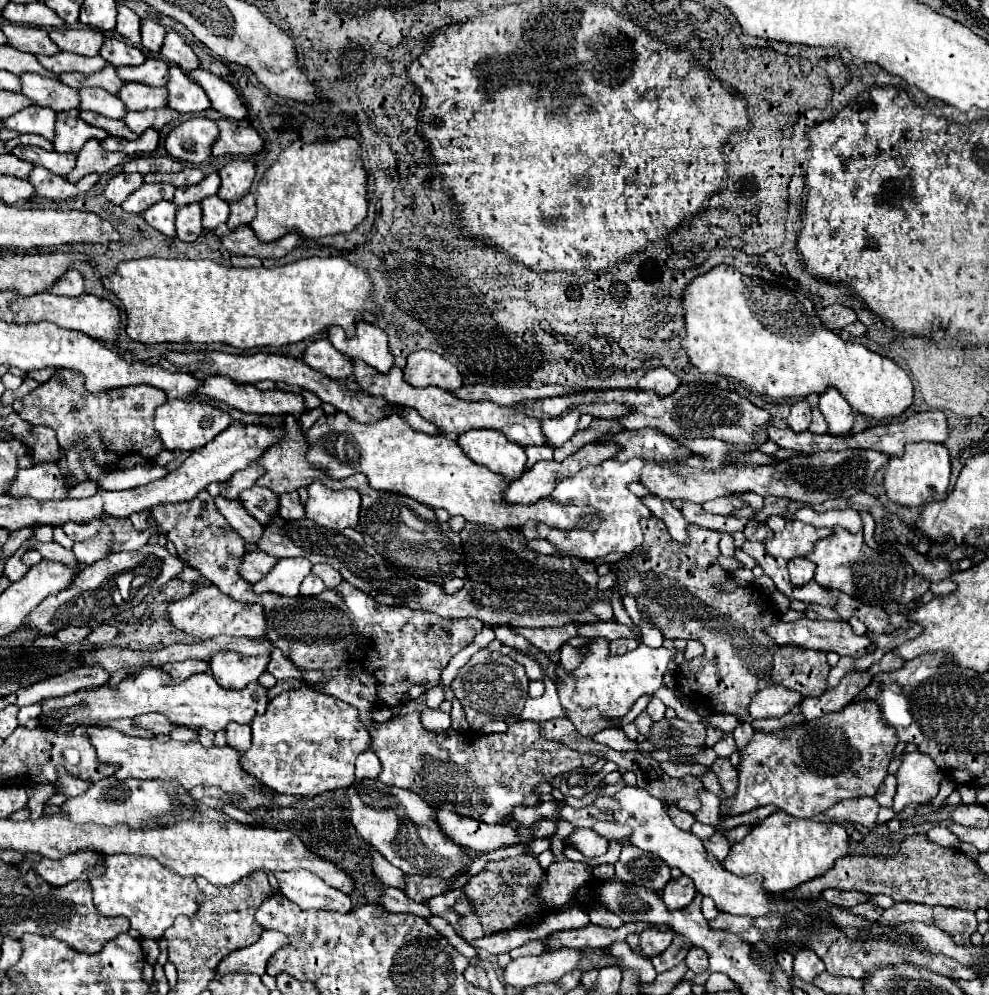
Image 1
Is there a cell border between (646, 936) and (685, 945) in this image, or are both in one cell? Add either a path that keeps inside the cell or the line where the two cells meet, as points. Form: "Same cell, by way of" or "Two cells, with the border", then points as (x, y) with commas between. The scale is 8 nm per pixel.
Two cells, with the border (652, 960), (654, 957), (661, 955), (672, 944), (675, 934)

